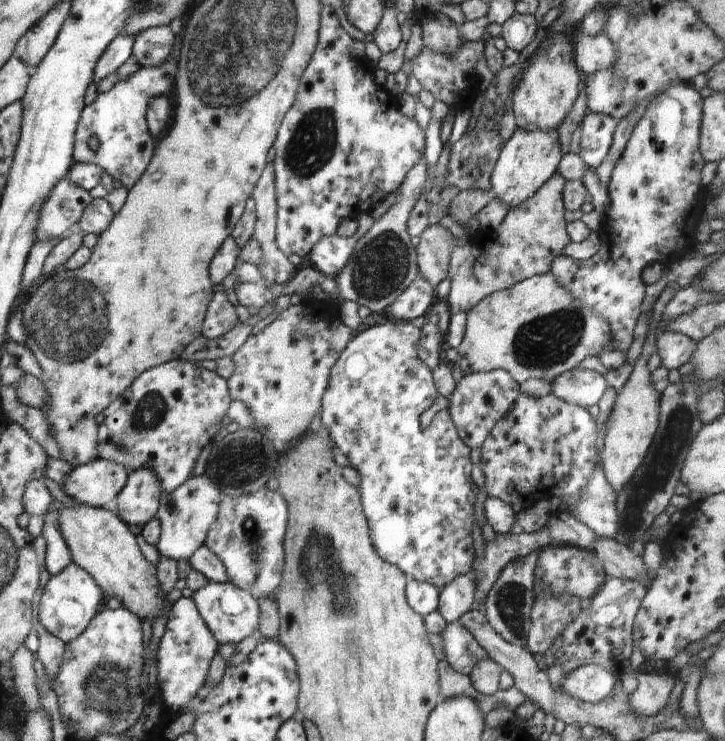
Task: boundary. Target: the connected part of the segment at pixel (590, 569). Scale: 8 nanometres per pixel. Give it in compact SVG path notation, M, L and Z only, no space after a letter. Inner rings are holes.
M547 545L540 550L538 561L534 570L535 585L533 590L535 594L570 594L580 600L592 599L596 590L600 590L606 572L600 562L592 552L585 549L577 550L576 546L556 547Z

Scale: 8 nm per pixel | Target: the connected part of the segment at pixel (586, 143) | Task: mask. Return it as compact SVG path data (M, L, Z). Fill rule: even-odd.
M589 112L581 123L580 158L590 169L596 169L604 161L612 146L618 126L612 116Z

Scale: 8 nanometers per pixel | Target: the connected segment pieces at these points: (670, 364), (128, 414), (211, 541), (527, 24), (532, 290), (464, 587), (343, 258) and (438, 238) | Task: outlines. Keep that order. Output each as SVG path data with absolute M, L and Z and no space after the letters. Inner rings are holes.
M663 331L657 336L657 353L662 358L662 366L670 372L687 364L696 349L695 342L684 334Z
M177 359L150 368L148 373L137 377L129 388L128 394L124 389L124 393L104 410L106 418L99 429L100 458L120 464L128 473L140 467L148 468L156 474L162 492L174 492L193 475L192 471L202 450L213 441L222 427L222 420L232 400L227 381L215 372Z
M260 488L253 494L236 498L223 495L216 521L204 542L224 562L228 581L248 592L254 599L276 593L286 564L284 538L288 528L288 502L279 491Z
M515 13L502 26L501 41L507 48L522 52L535 38L538 21L535 16Z
M546 272L518 282L508 289L495 291L468 312L464 340L456 348L458 358L454 366L460 368L462 374L502 368L520 385L532 378L553 382L558 376L575 370L586 357L598 357L602 348L611 345L613 341L610 322L594 314L590 306L584 306L566 288L562 288L552 272Z
M468 574L456 576L448 586L440 589L438 612L442 614L447 624L458 621L460 616L476 606L474 594L476 594L476 584Z
M366 213L356 216L356 219L358 220L358 230L352 236L348 238L337 235L324 236L312 246L308 258L310 258L311 264L322 274L338 276L338 272L350 260L356 242L370 230L375 221L373 215Z
M440 222L428 226L419 237L420 244L416 246L419 274L428 284L437 286L448 276L455 238Z

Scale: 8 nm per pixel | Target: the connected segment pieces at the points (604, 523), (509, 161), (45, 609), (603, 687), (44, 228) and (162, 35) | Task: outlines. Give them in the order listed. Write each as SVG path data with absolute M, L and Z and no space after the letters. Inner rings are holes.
M596 460L596 472L590 476L582 498L570 510L571 516L594 530L600 538L614 539L618 532L618 512L616 512L617 492L605 478L600 460Z
M516 130L510 140L503 144L495 163L490 180L492 195L500 202L508 204L510 209L520 206L552 178L563 156L557 130Z
M70 564L60 574L49 576L42 585L42 597L39 599L39 627L50 632L65 644L75 641L87 629L99 611L102 604L102 588L86 570L76 564Z
M588 664L576 668L562 680L562 690L583 702L596 703L603 700L619 679L604 666Z
M64 176L40 210L36 242L48 242L54 238L64 239L68 228L79 223L82 212L91 202L92 197L88 191L76 186L76 183L70 182Z
M156 26L142 30L135 38L132 54L140 67L162 66L170 55L175 42L175 34L170 26Z

